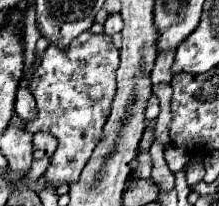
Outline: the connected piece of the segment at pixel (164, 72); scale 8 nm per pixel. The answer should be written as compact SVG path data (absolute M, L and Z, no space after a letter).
M163 53L157 57L155 67L151 71L151 83L159 85L159 83L169 83L173 73L171 73L171 65L173 65L173 57L175 53Z

